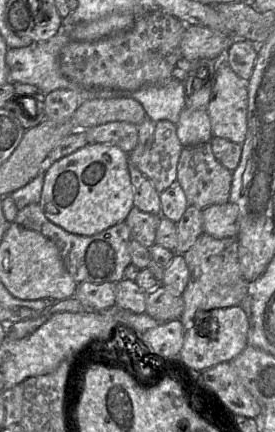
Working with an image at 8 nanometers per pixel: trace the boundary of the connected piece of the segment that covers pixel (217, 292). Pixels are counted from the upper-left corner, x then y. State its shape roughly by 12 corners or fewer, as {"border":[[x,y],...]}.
{"border":[[203,233],[184,254],[179,317],[239,306],[248,295],[237,237]]}

